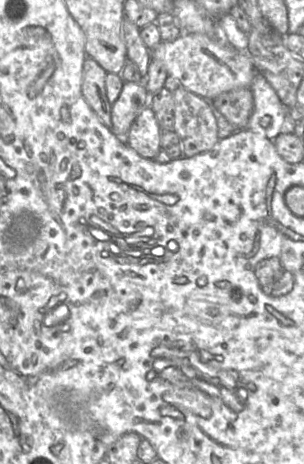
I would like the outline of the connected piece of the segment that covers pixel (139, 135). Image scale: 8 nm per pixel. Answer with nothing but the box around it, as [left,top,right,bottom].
[127,106,161,159]

